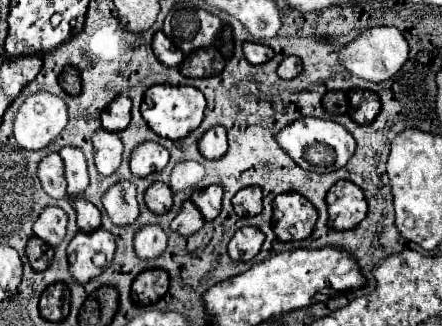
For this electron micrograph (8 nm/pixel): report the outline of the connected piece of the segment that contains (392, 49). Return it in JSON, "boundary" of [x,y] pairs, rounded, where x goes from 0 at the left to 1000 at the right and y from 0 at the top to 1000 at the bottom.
{"boundary":[[[891,80],[833,86],[810,117],[787,129],[778,141],[778,153],[769,160],[769,190],[787,221],[796,221],[814,239],[842,245],[842,252],[869,252],[869,245],[887,239],[919,184],[923,184],[923,129],[905,104],[905,92]]]}

